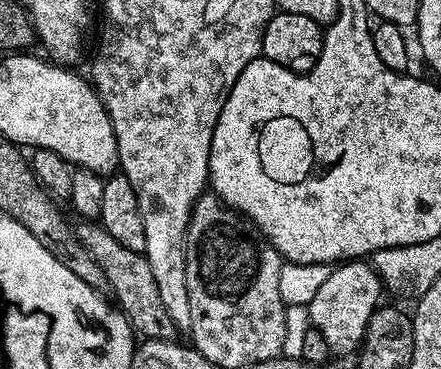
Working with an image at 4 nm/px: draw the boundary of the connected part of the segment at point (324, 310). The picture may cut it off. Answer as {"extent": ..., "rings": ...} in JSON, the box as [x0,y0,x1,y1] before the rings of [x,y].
{"extent":[307,261,382,353],"rings":[[[346,261],[330,270],[327,281],[319,285],[319,293],[315,293],[315,297],[307,304],[311,327],[326,338],[330,352],[351,353],[360,348],[365,327],[382,302],[381,291],[382,281],[368,262]]]}

